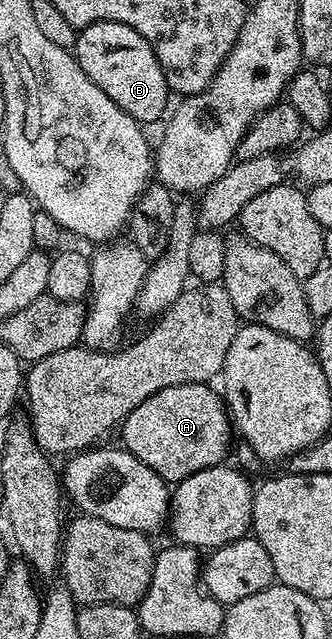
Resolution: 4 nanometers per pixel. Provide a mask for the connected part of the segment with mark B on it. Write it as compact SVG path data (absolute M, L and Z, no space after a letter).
M95 21L77 32L74 56L84 74L99 89L106 91L106 95L110 95L110 99L114 99L114 103L118 103L118 107L122 107L122 111L126 111L126 115L135 121L147 123L165 116L170 98L166 73L158 63L150 43L146 43L138 31L122 23Z

